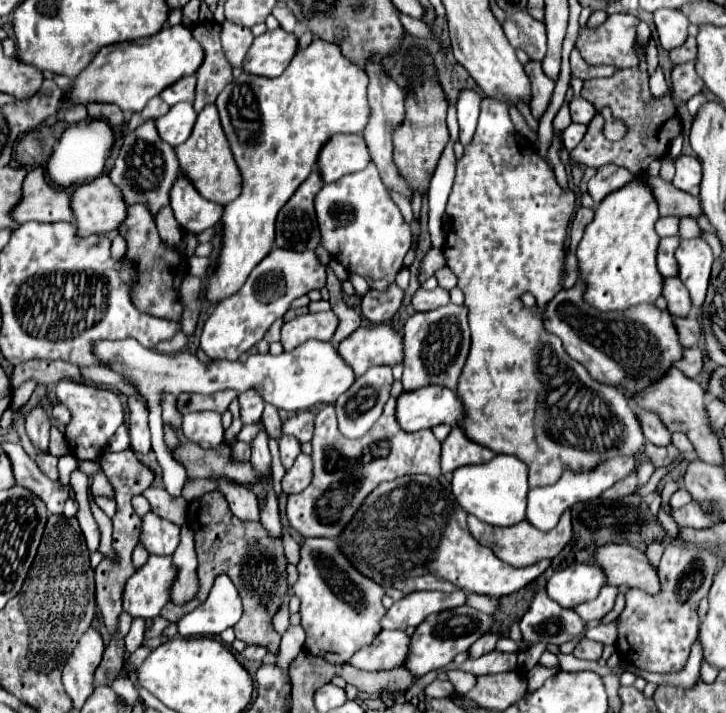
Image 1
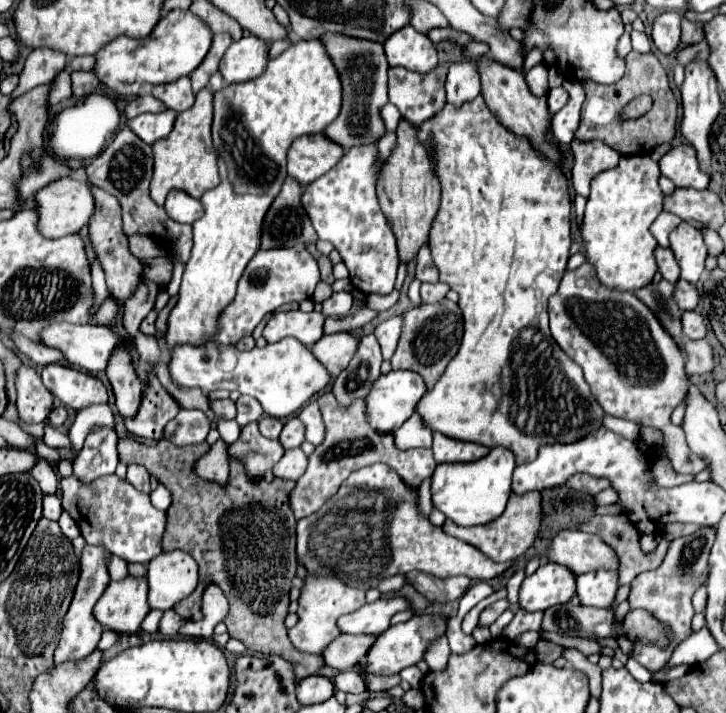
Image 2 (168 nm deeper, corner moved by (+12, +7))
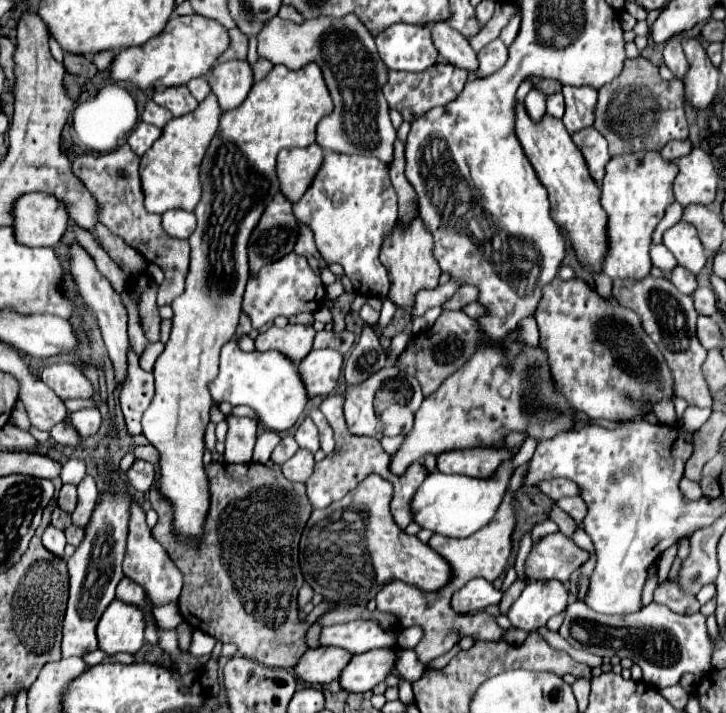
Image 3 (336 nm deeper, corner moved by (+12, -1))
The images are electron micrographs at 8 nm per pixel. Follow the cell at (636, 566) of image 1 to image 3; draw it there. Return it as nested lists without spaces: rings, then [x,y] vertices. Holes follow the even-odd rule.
[[[560,531],[544,535],[532,545],[526,557],[526,577],[528,581],[556,579],[566,583],[570,575],[588,561],[588,551],[580,549],[570,537]]]

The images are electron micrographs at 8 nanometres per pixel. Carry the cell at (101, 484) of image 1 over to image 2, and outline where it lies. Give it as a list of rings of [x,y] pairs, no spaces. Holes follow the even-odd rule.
[[[48,424],[45,425],[43,441],[51,448],[66,448],[72,450],[68,435],[61,433]]]

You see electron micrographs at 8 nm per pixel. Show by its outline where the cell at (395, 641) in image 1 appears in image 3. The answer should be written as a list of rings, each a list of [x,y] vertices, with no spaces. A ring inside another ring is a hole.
[[[316,647],[308,649],[296,663],[294,673],[298,679],[310,685],[326,685],[340,677],[340,671],[348,665],[352,655],[340,647]]]

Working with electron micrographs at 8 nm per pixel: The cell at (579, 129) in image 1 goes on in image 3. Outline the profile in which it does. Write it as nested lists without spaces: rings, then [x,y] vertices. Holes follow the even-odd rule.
[[[562,87],[566,101],[566,113],[562,117],[568,133],[580,131],[594,123],[594,109],[598,103],[598,91],[594,87]]]

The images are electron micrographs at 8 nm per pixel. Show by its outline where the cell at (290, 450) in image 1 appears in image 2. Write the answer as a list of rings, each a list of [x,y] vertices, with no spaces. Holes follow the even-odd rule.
[[[296,417],[288,419],[288,421],[284,423],[284,429],[282,429],[278,441],[280,441],[280,445],[282,445],[284,449],[300,447],[300,443],[304,441],[304,425],[302,425]]]

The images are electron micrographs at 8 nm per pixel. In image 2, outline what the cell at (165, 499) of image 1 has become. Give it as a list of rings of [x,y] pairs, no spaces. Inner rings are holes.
[[[130,465],[126,479],[128,479],[138,491],[142,491],[142,493],[146,493],[146,495],[150,493],[150,475],[148,475],[148,471],[146,471],[144,467],[140,467],[140,465]]]

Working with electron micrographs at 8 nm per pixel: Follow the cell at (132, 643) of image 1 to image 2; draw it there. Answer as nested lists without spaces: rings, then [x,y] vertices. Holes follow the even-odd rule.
[[[106,629],[106,631],[102,633],[102,639],[100,639],[100,643],[98,643],[98,649],[100,649],[100,651],[110,649],[112,645],[118,643],[118,639],[120,639],[120,633],[116,633],[116,631],[112,631],[112,629]]]

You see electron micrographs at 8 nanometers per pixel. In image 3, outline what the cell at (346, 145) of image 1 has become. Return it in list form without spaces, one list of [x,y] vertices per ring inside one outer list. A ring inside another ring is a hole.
[[[316,143],[304,149],[280,151],[276,175],[280,181],[280,191],[286,199],[290,199],[290,203],[296,203],[306,193],[306,187],[312,183],[322,159],[324,151]]]

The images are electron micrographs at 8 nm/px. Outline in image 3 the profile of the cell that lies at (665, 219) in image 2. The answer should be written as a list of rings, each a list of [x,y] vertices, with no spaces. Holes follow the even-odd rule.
[[[662,243],[650,247],[650,257],[652,257],[652,263],[664,273],[664,277],[670,277],[670,273],[678,267],[676,257]]]

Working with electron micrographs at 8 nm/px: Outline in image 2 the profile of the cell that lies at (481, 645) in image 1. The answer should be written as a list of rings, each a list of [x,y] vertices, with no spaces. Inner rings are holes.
[[[500,599],[496,603],[492,603],[490,607],[486,607],[482,613],[480,613],[480,619],[478,619],[478,627],[490,627],[506,609],[510,607],[510,603],[506,599]]]

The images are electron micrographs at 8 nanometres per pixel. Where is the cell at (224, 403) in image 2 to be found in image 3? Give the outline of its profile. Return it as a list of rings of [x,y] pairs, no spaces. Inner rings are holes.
[[[228,415],[228,437],[226,437],[226,463],[250,463],[252,449],[258,437],[258,423],[250,417],[232,417]]]

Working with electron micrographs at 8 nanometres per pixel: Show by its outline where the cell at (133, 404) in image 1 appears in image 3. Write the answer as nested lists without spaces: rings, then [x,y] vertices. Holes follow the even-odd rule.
[[[72,241],[70,247],[68,247],[68,261],[70,261],[70,275],[72,275],[72,281],[76,283],[84,303],[96,313],[98,317],[98,323],[100,323],[100,331],[102,331],[102,337],[104,337],[104,343],[108,347],[108,353],[110,353],[110,359],[116,367],[116,381],[118,381],[118,387],[120,387],[120,379],[124,379],[124,371],[126,371],[126,351],[130,347],[130,341],[128,341],[128,311],[126,311],[126,305],[122,303],[122,297],[120,293],[112,287],[112,283],[98,271],[94,259],[86,253],[86,249]]]

